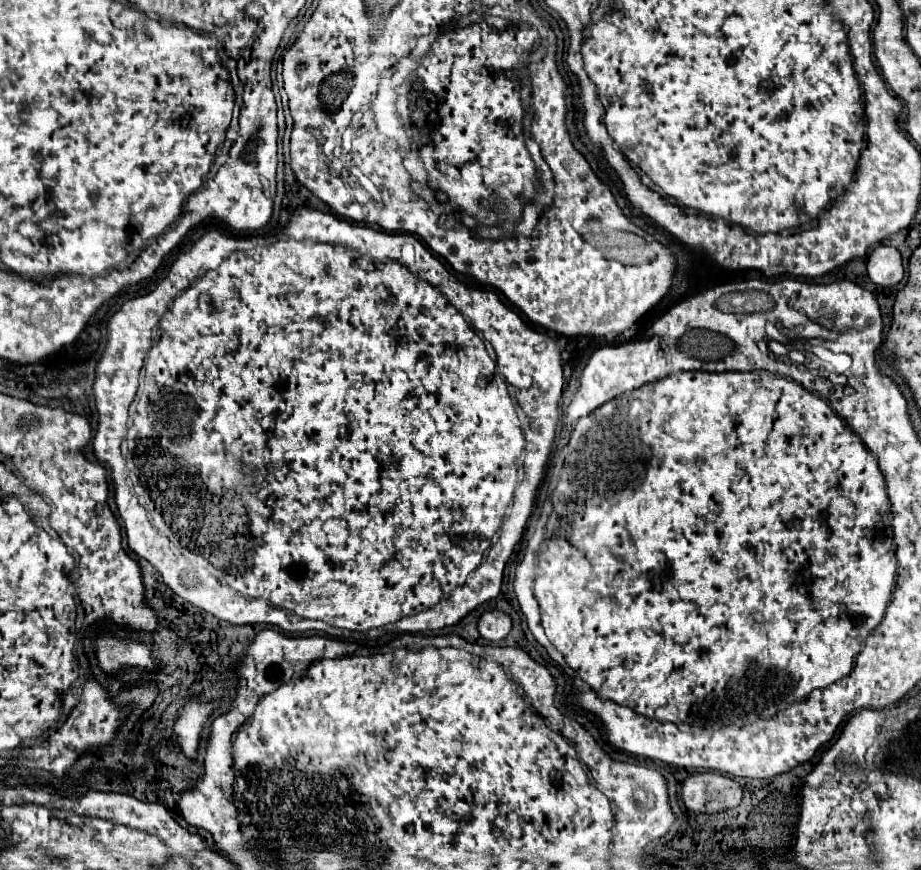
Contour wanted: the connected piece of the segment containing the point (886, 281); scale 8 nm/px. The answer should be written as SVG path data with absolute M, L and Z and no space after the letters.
M878 245L870 255L868 255L868 277L874 285L890 287L902 281L904 277L904 267L902 267L902 257L898 249L890 245Z

